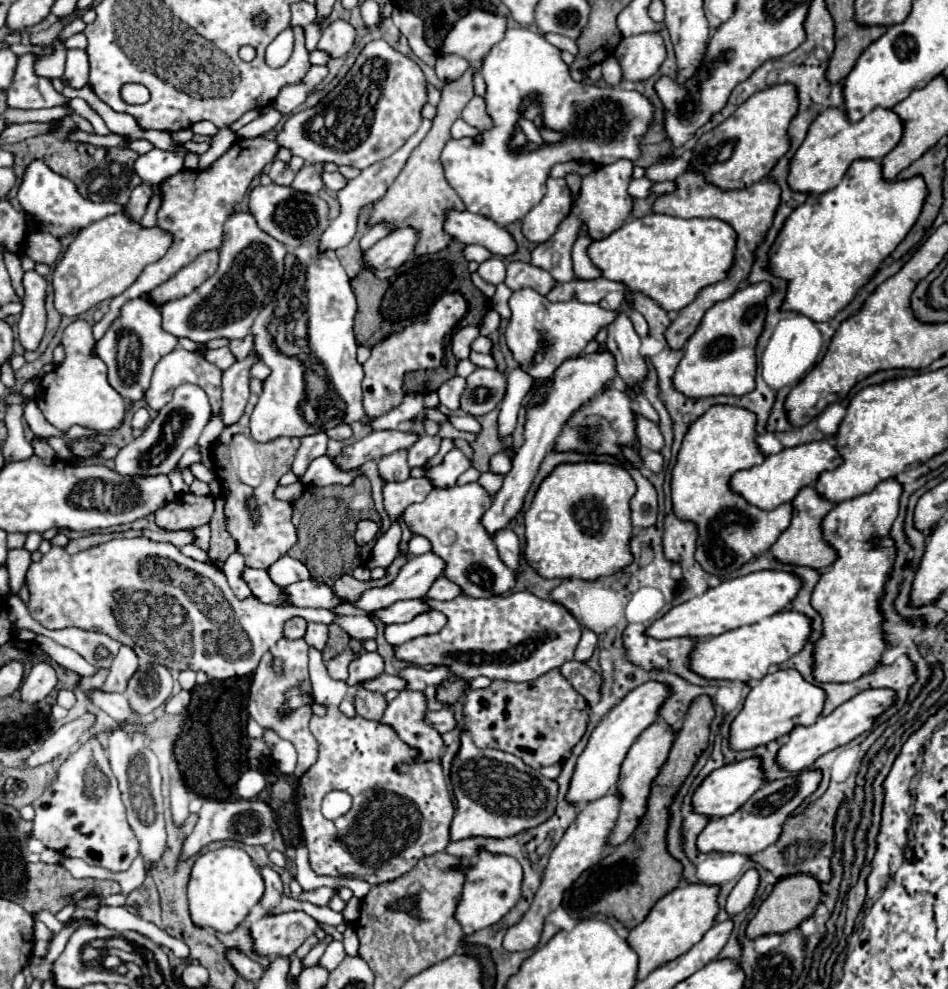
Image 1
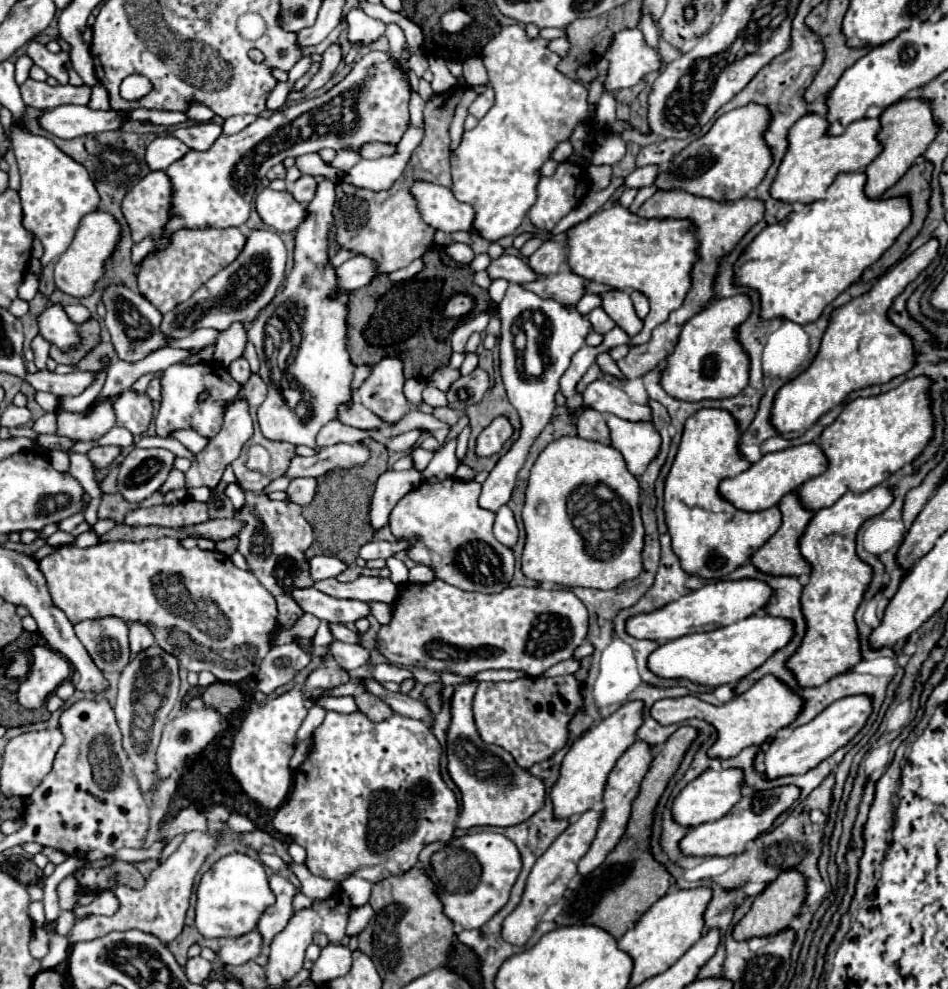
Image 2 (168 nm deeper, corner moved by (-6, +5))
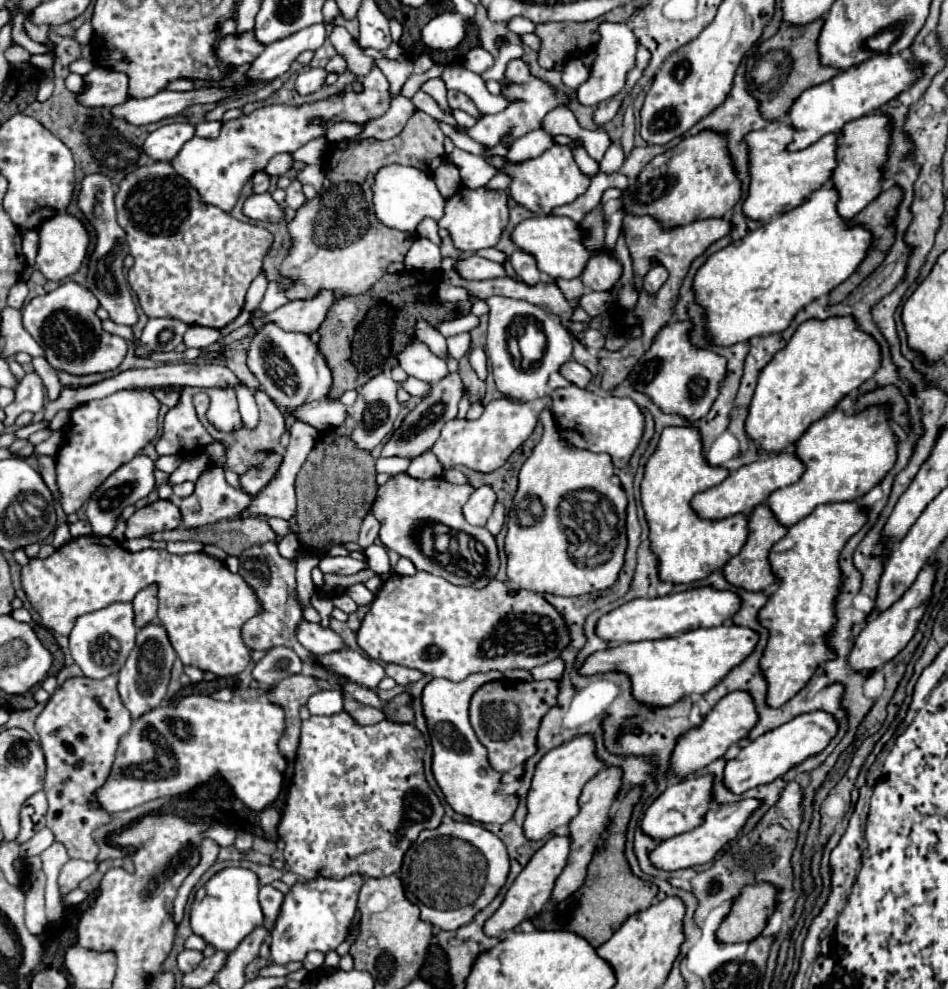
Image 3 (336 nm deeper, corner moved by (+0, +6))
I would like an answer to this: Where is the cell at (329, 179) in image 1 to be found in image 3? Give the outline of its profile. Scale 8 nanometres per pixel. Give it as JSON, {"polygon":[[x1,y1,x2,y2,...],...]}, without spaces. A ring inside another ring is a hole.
{"polygon":[[277,154,269,160,269,164,265,166,265,170,259,170,259,172,265,172,269,176,283,176,293,164,293,158,291,154]]}

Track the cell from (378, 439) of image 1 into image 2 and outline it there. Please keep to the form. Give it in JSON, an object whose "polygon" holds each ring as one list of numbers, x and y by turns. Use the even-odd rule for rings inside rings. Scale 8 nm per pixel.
{"polygon":[[337,443,325,449,319,449,313,457,295,457,287,471,287,477,321,477,341,469,353,469,363,465,371,457,371,451,365,443]]}

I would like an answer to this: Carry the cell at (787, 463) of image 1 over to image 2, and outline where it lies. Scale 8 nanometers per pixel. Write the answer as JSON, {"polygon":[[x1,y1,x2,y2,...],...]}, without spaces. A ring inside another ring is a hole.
{"polygon":[[805,443,763,455,763,459,753,463,747,471,739,473,737,477,723,479,719,491,727,501,735,503,735,507,743,511,763,511,777,505,787,493,797,491,805,481,825,473,827,469,829,469,829,459,825,457,823,449,817,443]]}

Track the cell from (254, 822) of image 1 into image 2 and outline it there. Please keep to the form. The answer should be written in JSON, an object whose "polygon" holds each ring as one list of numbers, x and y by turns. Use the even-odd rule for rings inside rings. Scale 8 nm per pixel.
{"polygon":[[203,831,187,833,183,843,177,847,177,851,165,863,159,863,159,867,151,873,151,877,147,879,147,885,143,889,135,891,125,885,117,885,113,889,113,893,117,895,117,899,121,903,121,907,115,915,89,917,85,921,75,923,73,929,69,931,67,939,71,943,77,943,77,941,89,941,89,939,101,937,109,931,139,929,143,933,151,933,151,935,159,937,165,945,171,943,183,931,183,921,185,921,185,913,189,907,189,895,191,895,191,887,193,887,193,877,215,847,217,847,217,837,213,833,203,833]]}

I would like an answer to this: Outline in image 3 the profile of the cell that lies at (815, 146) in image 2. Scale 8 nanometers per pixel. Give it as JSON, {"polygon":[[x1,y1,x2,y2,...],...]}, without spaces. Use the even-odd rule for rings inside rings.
{"polygon":[[789,124,777,126,775,130,757,130,743,136,749,156,749,192,743,202,743,216,755,222,767,222,777,214,793,210,811,192,819,190,825,182,829,182,829,174,833,166,837,166,837,134,827,134,817,140,813,146,789,152,787,144,793,140,793,128]]}

